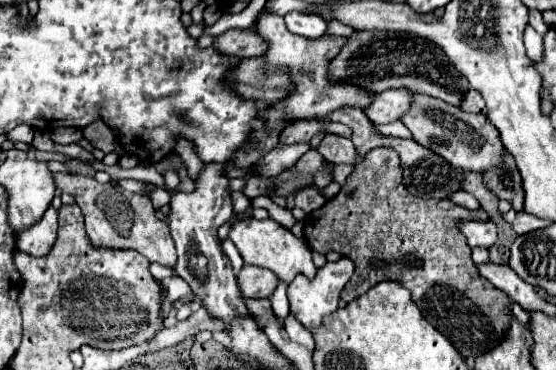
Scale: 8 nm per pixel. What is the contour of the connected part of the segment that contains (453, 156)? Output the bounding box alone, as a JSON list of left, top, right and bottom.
[401,93,503,173]

